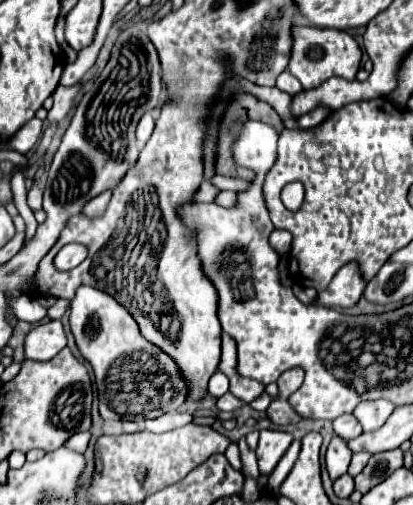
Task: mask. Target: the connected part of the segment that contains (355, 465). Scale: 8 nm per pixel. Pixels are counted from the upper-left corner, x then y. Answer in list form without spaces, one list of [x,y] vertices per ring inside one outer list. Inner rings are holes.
[[[366,452],[354,454],[354,456],[352,456],[352,462],[350,462],[350,468],[348,468],[348,474],[350,474],[352,478],[356,478],[356,476],[364,470],[364,466],[368,464],[368,458],[370,458],[370,454],[366,454]]]

